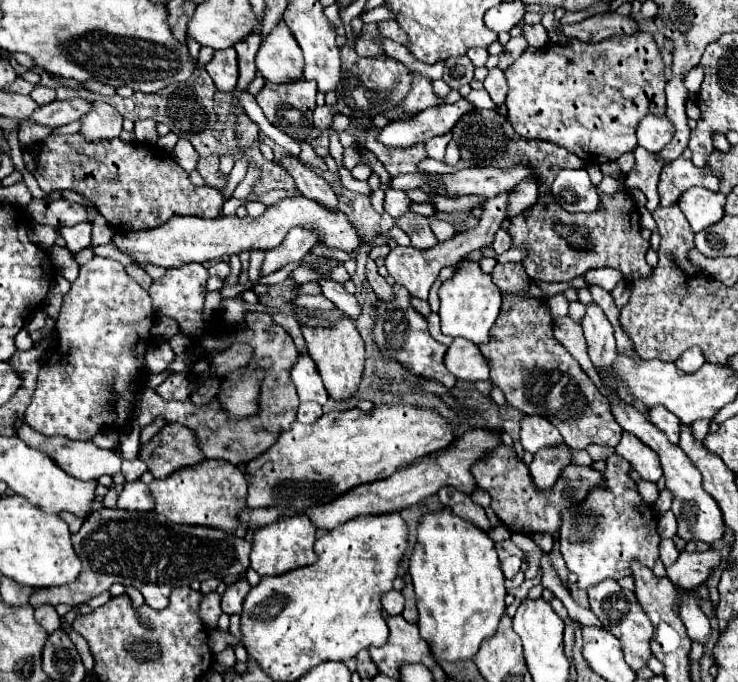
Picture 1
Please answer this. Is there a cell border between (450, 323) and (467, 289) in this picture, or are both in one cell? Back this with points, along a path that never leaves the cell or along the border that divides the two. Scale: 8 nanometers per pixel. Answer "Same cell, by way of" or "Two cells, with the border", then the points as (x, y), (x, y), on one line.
Same cell, by way of (462, 299)

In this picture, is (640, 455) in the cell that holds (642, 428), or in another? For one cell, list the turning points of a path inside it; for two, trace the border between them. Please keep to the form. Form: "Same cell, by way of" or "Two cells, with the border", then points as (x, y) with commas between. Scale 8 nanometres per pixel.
Two cells, with the border (624, 431), (636, 436), (644, 445), (647, 445), (659, 456), (663, 476)

